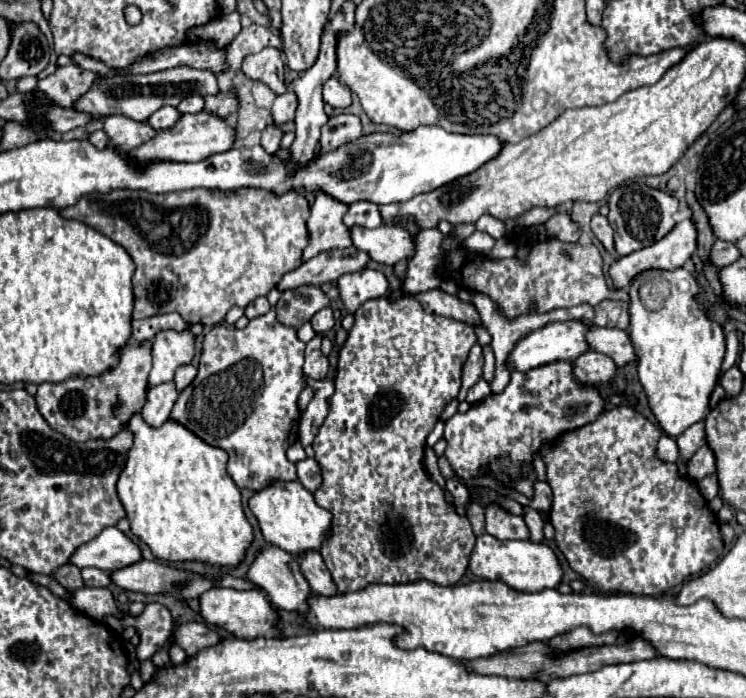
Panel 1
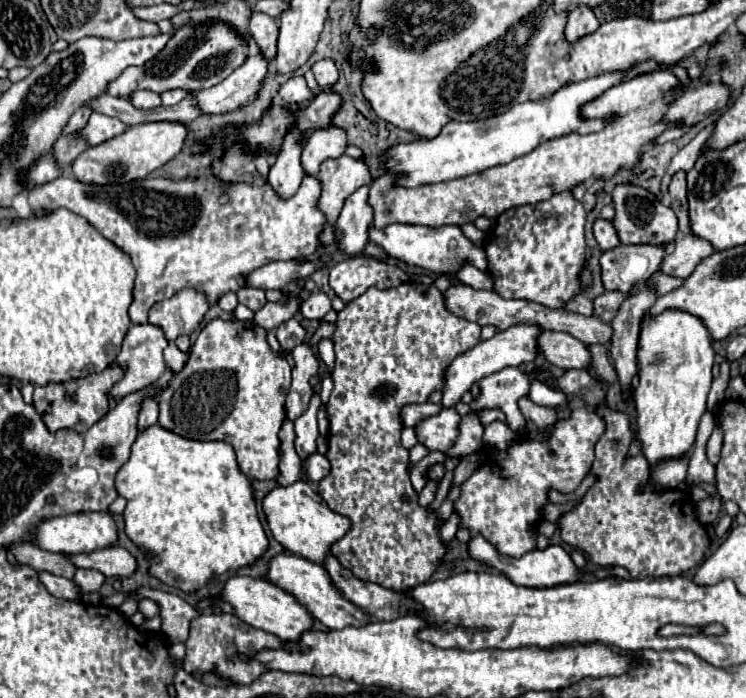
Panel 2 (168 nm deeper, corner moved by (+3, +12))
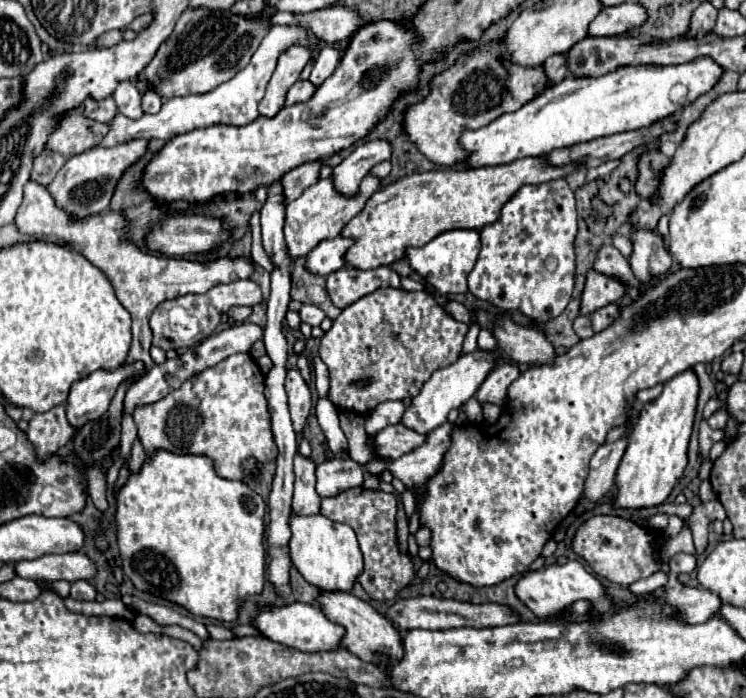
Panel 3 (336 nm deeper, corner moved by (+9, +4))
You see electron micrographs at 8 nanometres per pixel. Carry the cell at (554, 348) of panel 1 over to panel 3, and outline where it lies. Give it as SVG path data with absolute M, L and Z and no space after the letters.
M474 350L462 358L458 358L454 364L436 370L426 384L422 384L418 396L412 398L412 404L406 406L406 412L402 416L402 424L418 434L428 434L430 430L438 428L440 424L448 422L448 412L452 408L460 408L468 398L474 396L482 380L488 376L488 372L494 368L496 362L496 352L484 352L484 350Z

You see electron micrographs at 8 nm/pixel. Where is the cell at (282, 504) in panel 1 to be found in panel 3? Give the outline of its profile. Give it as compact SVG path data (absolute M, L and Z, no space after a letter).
M322 514L290 516L290 528L290 558L306 582L324 592L350 592L364 568L354 530L348 524L332 522Z

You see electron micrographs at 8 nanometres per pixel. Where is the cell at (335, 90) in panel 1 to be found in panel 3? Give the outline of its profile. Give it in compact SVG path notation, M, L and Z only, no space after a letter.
M324 46L324 48L320 50L316 62L314 62L314 70L312 70L312 74L310 74L310 82L312 82L314 86L320 86L320 84L336 70L340 58L342 58L342 50L334 48L334 46Z

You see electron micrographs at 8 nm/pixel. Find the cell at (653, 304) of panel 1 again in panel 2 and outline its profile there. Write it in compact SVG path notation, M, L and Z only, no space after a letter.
M664 310L660 316L646 314L642 320L642 330L638 338L638 376L640 386L634 390L636 410L638 410L638 440L642 442L642 454L650 464L656 464L664 458L678 458L688 452L696 438L696 428L706 412L706 398L712 384L712 366L714 366L714 348L712 336L704 322L698 316L692 316L684 310Z

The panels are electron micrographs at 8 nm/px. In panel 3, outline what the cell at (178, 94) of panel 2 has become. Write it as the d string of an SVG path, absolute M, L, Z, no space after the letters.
M146 92L142 96L142 110L146 114L156 114L160 110L160 106L162 106L162 100L160 100L160 96L156 92Z

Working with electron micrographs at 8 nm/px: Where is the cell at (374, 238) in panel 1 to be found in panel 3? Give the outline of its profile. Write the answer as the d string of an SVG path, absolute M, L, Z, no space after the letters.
M450 230L440 236L436 236L432 242L428 242L422 248L410 248L406 252L406 258L410 260L412 268L438 292L442 294L464 294L466 278L470 274L470 268L474 268L474 260L478 258L480 248L480 232L478 230Z

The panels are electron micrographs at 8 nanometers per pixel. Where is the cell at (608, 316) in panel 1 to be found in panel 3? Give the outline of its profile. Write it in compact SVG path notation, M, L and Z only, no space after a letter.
M608 304L608 306L592 312L590 320L592 320L594 332L602 332L604 328L608 328L616 316L618 316L618 306L616 304Z

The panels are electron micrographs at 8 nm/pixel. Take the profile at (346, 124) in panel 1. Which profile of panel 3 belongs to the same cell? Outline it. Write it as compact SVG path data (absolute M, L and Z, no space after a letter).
M318 160L308 162L282 176L282 188L286 188L286 192L282 192L282 196L286 196L286 204L296 200L308 186L318 182L320 166L322 166L322 162L318 162Z

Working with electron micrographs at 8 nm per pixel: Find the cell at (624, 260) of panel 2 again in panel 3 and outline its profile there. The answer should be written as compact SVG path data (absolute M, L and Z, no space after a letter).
M590 270L586 274L586 286L582 292L580 314L592 314L598 308L604 308L606 304L618 302L624 296L624 292L626 292L626 286L622 282L616 282L610 276Z

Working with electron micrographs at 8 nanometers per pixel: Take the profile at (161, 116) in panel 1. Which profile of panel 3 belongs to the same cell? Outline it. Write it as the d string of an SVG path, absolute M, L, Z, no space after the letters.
M120 82L112 96L116 100L120 114L124 114L128 118L140 118L144 114L142 106L140 106L142 94L136 90L136 86L132 82Z

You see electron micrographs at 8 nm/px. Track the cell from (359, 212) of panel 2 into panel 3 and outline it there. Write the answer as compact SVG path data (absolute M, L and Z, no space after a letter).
M336 236L332 240L322 240L314 250L306 256L306 270L318 276L328 276L346 266L344 252L354 244L354 240Z

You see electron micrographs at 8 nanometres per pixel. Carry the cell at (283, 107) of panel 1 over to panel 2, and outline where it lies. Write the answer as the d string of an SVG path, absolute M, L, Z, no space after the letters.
M292 76L290 80L286 80L280 86L278 96L280 96L280 100L292 104L292 102L308 102L312 98L312 92L308 90L304 76Z

